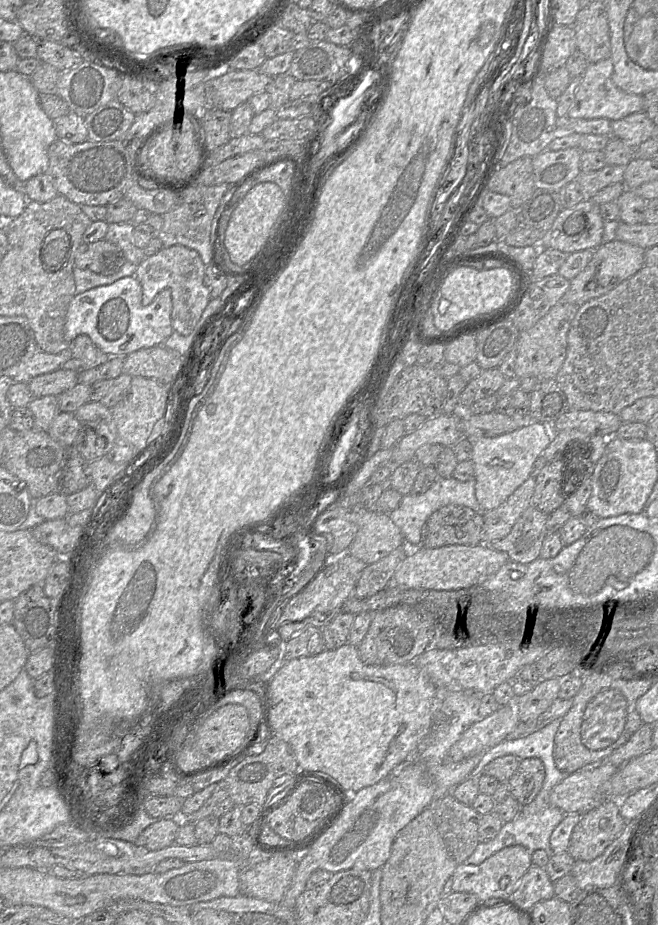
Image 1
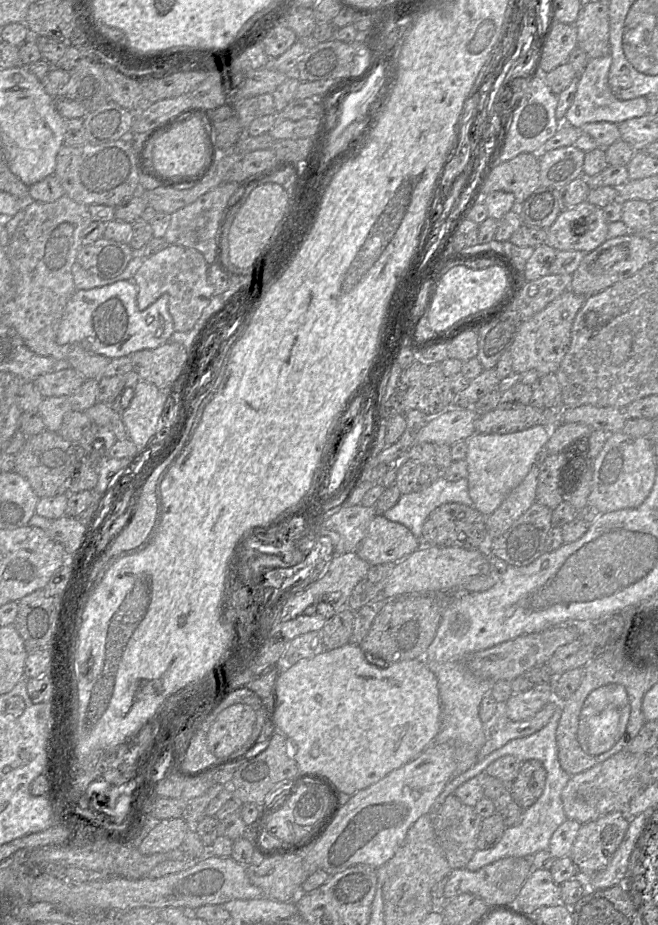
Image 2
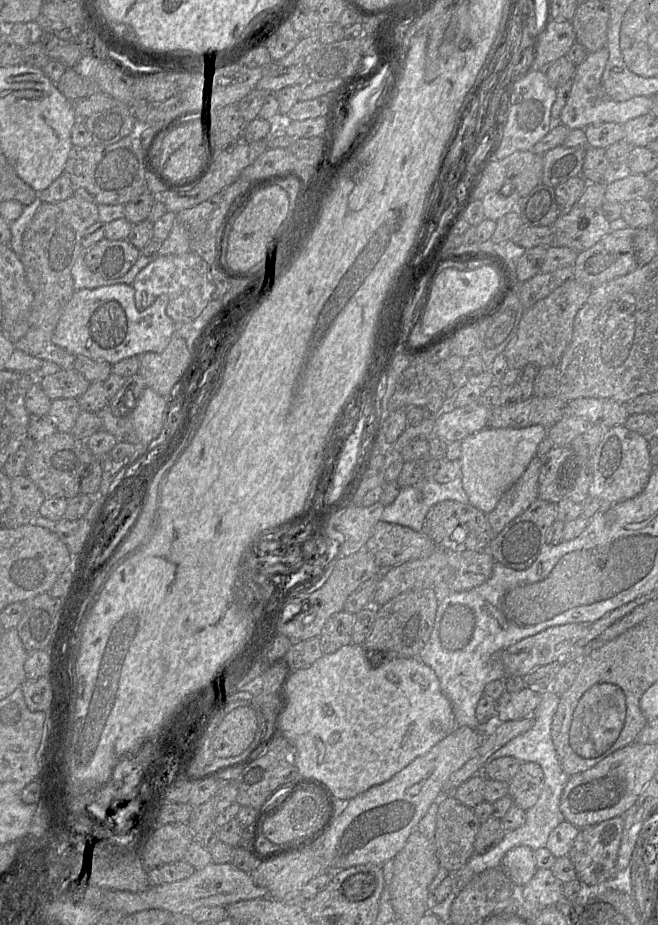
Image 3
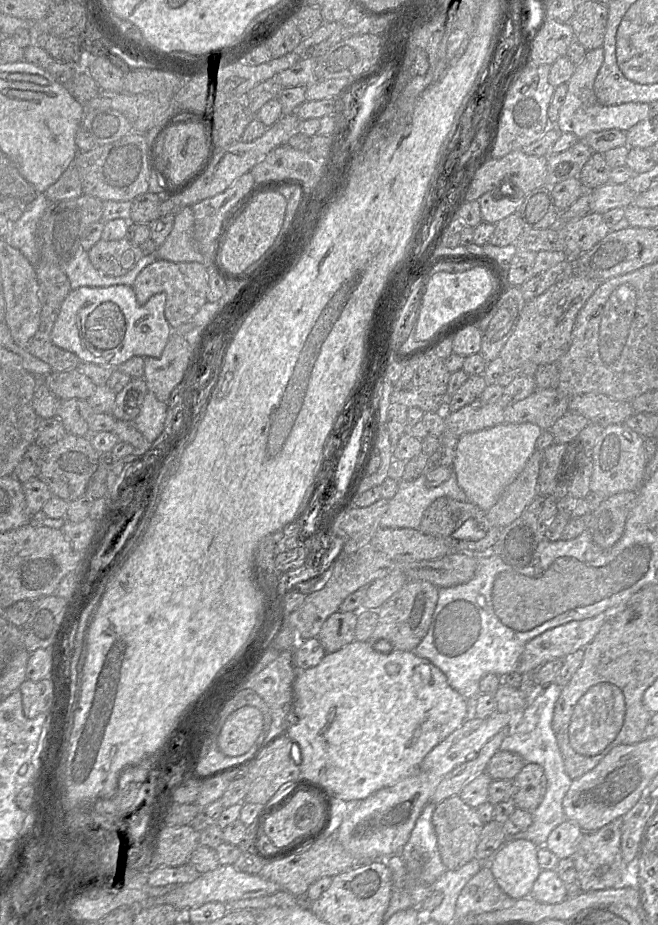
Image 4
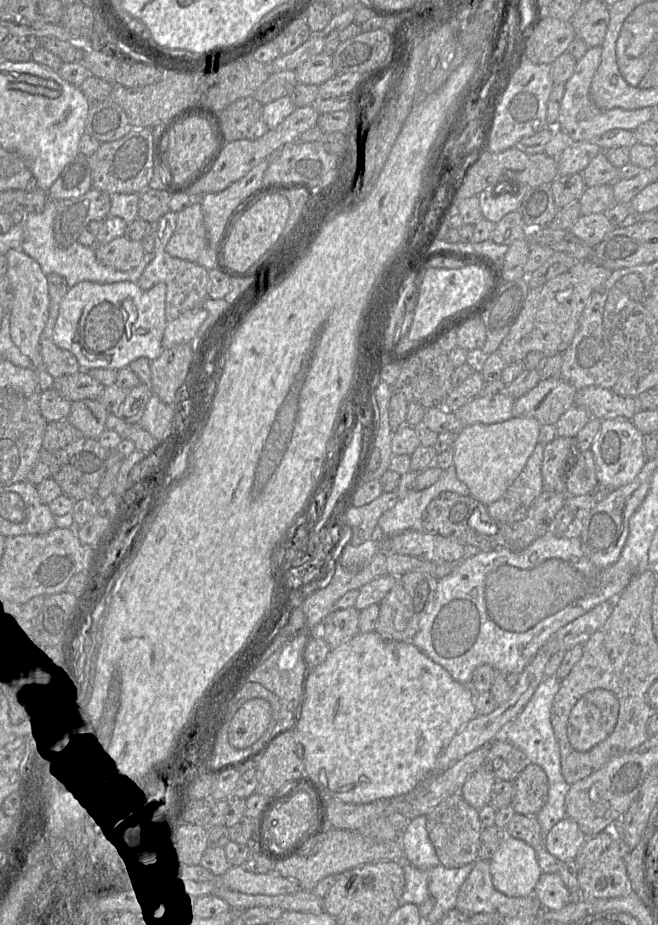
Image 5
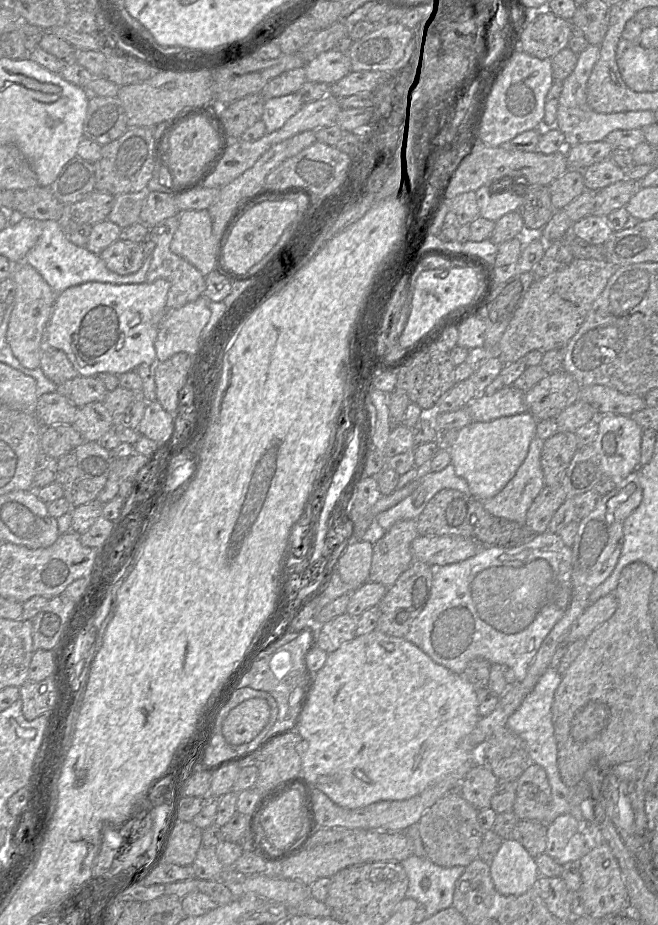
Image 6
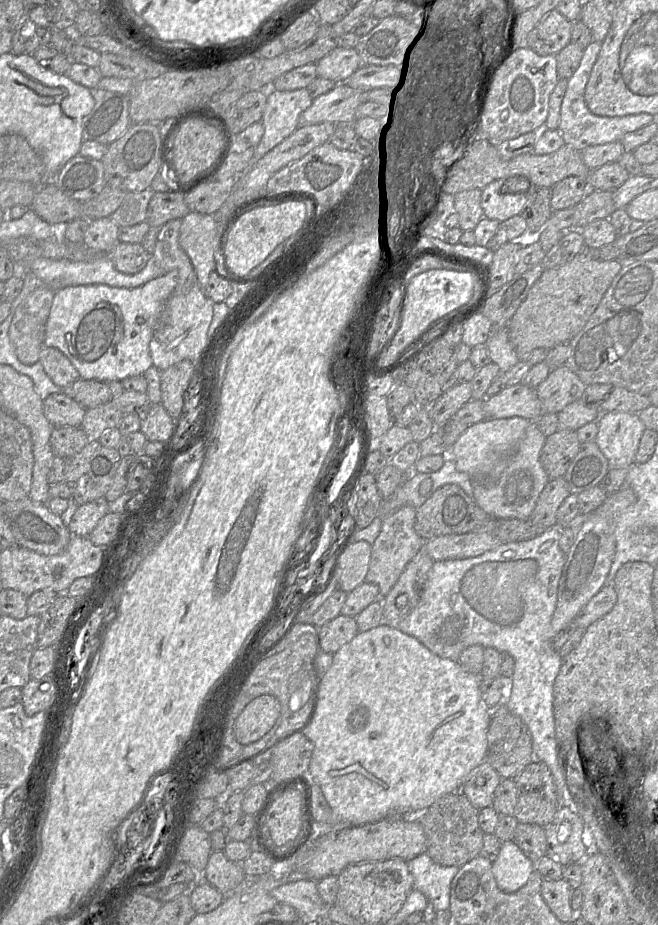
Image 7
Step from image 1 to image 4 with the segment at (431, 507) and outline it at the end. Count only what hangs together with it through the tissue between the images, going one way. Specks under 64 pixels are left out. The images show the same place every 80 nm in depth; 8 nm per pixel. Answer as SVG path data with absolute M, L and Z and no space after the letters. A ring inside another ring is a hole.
M453 471L446 481L435 487L426 485L425 474L414 480L401 480L395 495L389 499L388 509L381 517L379 527L417 529L425 509L441 496L468 501Z

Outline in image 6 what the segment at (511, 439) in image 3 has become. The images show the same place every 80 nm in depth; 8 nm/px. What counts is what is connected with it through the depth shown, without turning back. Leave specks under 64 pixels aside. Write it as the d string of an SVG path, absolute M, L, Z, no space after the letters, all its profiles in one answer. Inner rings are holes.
M530 412L502 417L490 422L471 422L458 431L449 449L451 464L477 499L492 498L513 478L525 460L530 443L536 436L537 420Z

